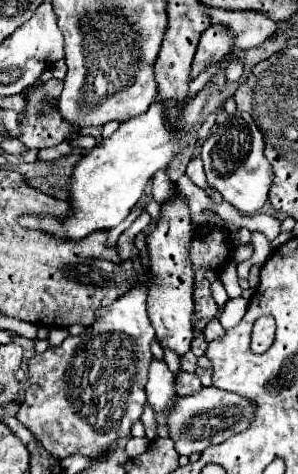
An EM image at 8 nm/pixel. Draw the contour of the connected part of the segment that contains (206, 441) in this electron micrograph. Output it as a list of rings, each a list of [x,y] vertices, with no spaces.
[[[210,386],[190,396],[178,396],[172,410],[166,416],[166,424],[178,454],[190,456],[194,452],[202,452],[210,444],[220,444],[226,438],[234,436],[236,432],[246,430],[254,418],[254,410],[256,406],[246,398],[240,398],[238,394]]]

